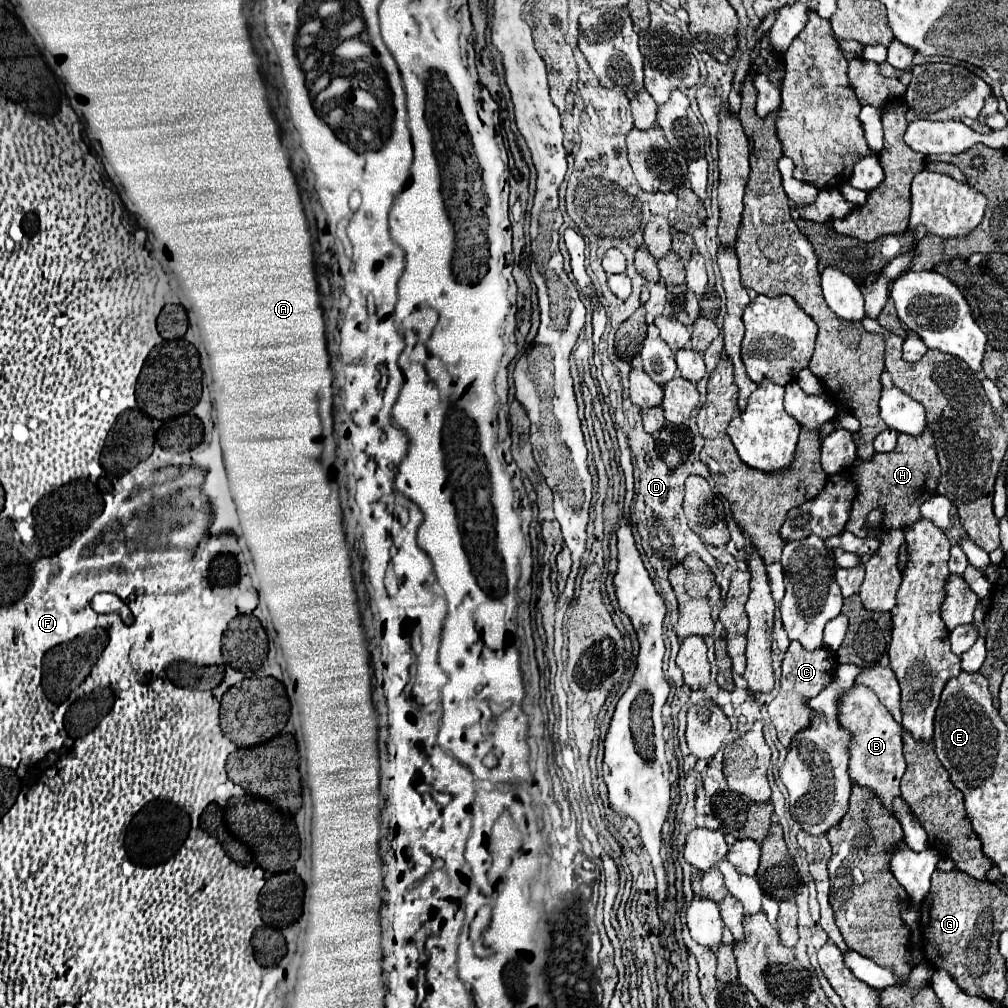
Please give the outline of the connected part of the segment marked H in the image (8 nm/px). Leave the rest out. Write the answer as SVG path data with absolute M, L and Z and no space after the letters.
M926 427L922 435L898 435L898 445L890 453L874 453L872 461L858 461L852 465L852 481L856 483L856 499L852 501L846 531L856 537L868 535L868 513L874 509L884 511L884 527L906 529L922 519L920 507L924 501L938 495L940 463L934 447L932 429Z

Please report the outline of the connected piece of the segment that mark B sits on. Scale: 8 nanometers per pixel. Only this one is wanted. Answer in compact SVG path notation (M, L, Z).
M854 683L854 687L844 691L838 701L836 719L840 727L852 735L848 747L850 781L872 791L892 815L892 799L900 797L900 779L906 771L906 761L902 755L902 725L898 725L888 709L882 707L876 693L860 683Z

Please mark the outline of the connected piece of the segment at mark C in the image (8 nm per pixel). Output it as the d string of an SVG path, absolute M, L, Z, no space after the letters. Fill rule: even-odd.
M792 641L786 655L784 655L784 663L782 663L782 679L780 679L780 691L778 695L772 699L772 703L768 705L768 715L772 725L776 727L778 739L784 747L790 745L792 737L796 735L796 731L802 731L804 727L810 725L814 711L806 705L806 701L810 697L816 697L816 693L828 683L828 679L832 677L834 671L834 657L828 653L828 649L816 649L816 651L804 651L800 643Z

